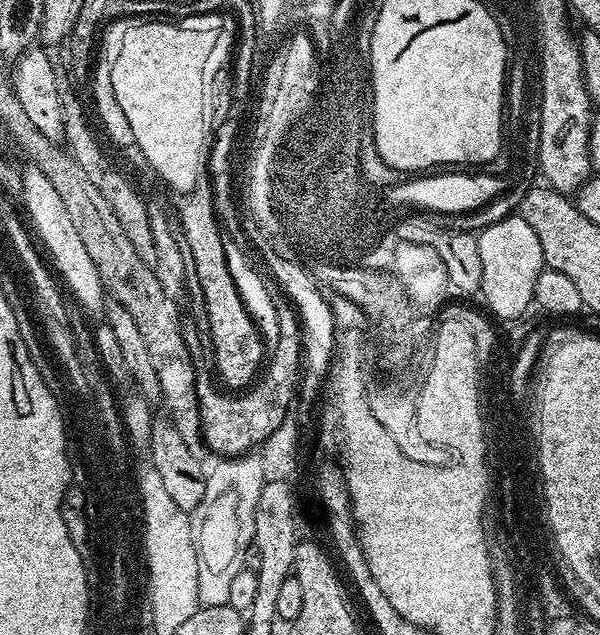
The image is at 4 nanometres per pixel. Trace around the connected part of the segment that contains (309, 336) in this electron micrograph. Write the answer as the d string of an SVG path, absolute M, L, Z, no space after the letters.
M276 252L264 253L260 256L262 264L266 264L265 272L278 280L277 288L286 294L294 304L294 310L298 313L298 324L302 327L302 375L300 378L300 401L310 405L319 400L320 390L326 377L330 373L330 366L334 361L334 346L337 343L337 329L334 326L333 311L325 294L310 273L298 273L294 265L288 261L278 261L279 254Z

